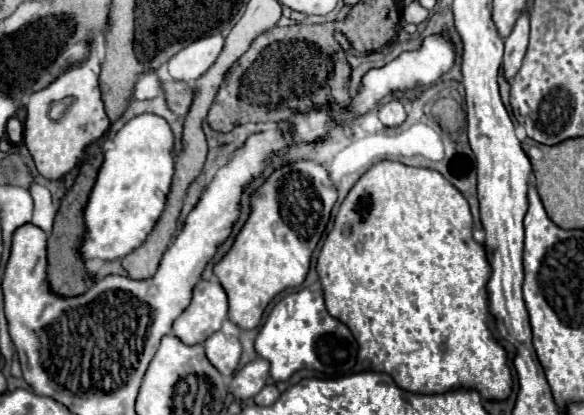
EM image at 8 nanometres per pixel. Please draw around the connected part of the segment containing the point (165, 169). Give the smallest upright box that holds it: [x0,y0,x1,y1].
[82,114,174,260]

